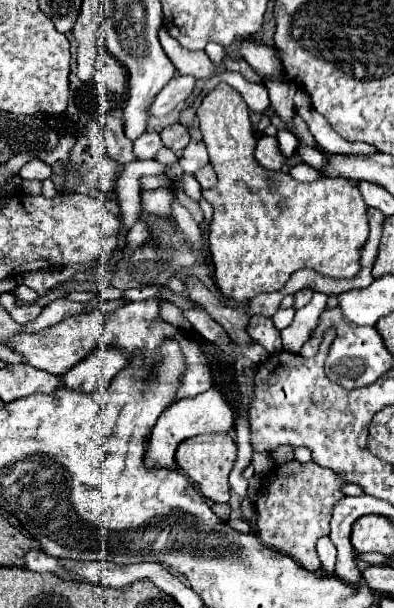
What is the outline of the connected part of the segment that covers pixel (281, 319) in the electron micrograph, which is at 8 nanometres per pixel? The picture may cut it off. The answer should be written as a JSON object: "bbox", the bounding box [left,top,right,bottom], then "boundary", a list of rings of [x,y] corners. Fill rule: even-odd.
{"bbox":[271,308,295,330],"boundary":[[[293,308],[277,310],[277,314],[275,314],[271,320],[273,320],[273,324],[275,324],[275,328],[277,328],[277,330],[283,330],[283,328],[287,328],[287,326],[293,322],[293,314],[295,314],[295,310],[293,310]]]}

